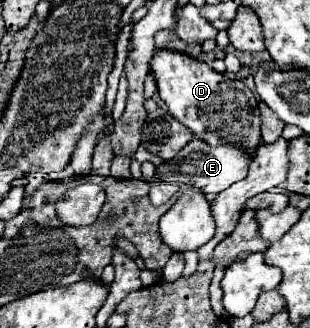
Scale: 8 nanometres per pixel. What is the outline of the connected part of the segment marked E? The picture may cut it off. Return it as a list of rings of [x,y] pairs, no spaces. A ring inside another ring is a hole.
[[[192,139],[172,161],[164,163],[156,169],[156,175],[162,177],[166,183],[184,183],[194,189],[200,189],[204,195],[216,195],[218,191],[226,189],[228,185],[244,179],[250,167],[254,151],[248,151],[240,145],[216,145],[210,147],[202,139]]]

